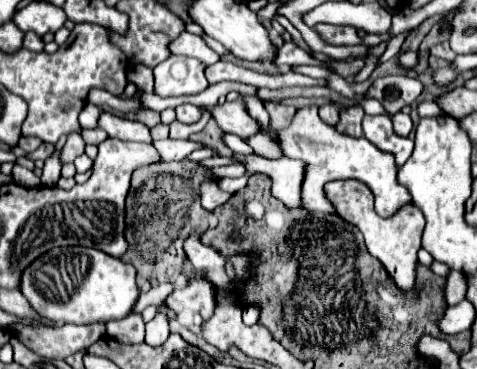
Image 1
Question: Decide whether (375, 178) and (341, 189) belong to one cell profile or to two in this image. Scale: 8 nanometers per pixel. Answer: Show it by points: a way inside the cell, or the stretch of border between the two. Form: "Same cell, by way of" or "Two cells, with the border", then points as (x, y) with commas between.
Two cells, with the border (338, 215), (335, 206), (325, 195), (325, 185), (339, 179), (358, 179), (370, 187), (370, 190), (373, 192), (375, 198), (376, 212), (383, 218)

